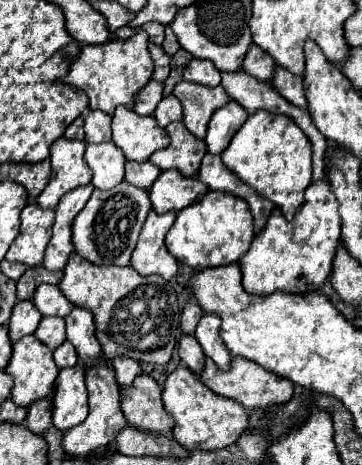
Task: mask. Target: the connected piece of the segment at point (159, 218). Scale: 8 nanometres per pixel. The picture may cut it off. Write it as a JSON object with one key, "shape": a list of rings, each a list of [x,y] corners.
{"shape":[[[156,211],[148,213],[148,219],[138,237],[138,245],[132,253],[132,267],[140,275],[156,273],[162,275],[166,281],[176,275],[178,261],[166,251],[164,245],[164,237],[174,225],[174,219],[176,219],[174,211],[162,215]]]}

